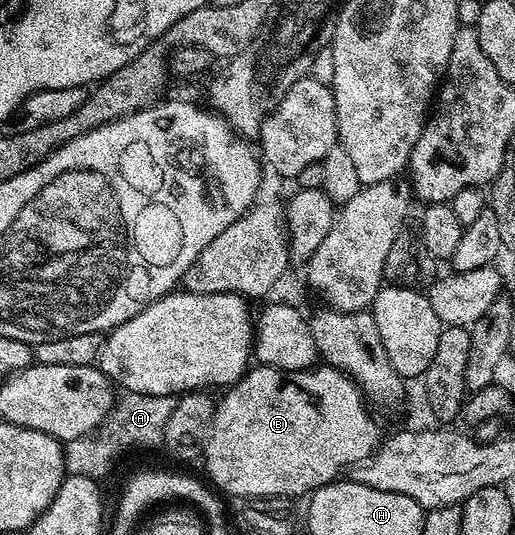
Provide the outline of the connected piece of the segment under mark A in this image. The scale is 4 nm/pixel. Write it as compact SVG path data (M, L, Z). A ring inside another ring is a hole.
M123 393L115 401L109 416L98 427L84 436L76 436L76 440L65 443L67 475L75 474L102 480L105 474L113 472L114 465L125 454L130 454L133 450L150 450L153 446L161 447L164 428L168 424L168 416L172 416L174 403L175 399L169 394L152 396Z

